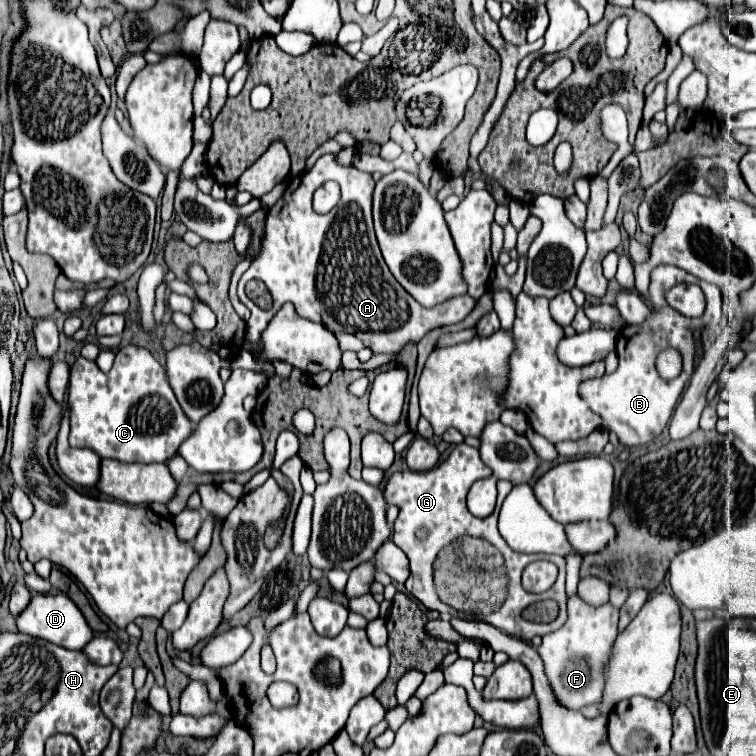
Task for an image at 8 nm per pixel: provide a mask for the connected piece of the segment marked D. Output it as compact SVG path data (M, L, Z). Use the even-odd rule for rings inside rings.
M32 594L30 604L16 616L16 626L22 634L48 640L68 650L82 650L92 638L92 630L86 624L82 612L66 594Z

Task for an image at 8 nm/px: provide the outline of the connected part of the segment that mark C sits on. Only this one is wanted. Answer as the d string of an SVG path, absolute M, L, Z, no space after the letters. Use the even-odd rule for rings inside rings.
M124 346L116 352L114 366L110 372L102 372L96 362L82 356L70 368L68 384L68 410L70 410L70 446L90 448L100 458L114 458L120 462L166 462L170 460L178 446L192 434L192 422L182 412L176 396L166 380L164 368L156 358L140 346Z

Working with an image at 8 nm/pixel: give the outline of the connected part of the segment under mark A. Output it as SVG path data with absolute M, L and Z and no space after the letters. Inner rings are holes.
M324 154L310 170L292 178L290 188L268 210L260 254L238 282L238 298L252 312L246 322L248 344L262 342L262 332L286 302L294 304L298 316L320 322L334 332L340 350L358 352L360 348L370 348L374 354L396 354L406 342L418 342L432 328L456 324L470 314L476 300L468 294L454 296L434 308L424 308L390 274L372 226L374 184L370 174L354 166L336 164L332 154ZM328 180L338 182L342 194L328 214L318 214L312 208L312 194ZM252 278L266 284L274 298L272 310L260 310L244 294L244 284Z

